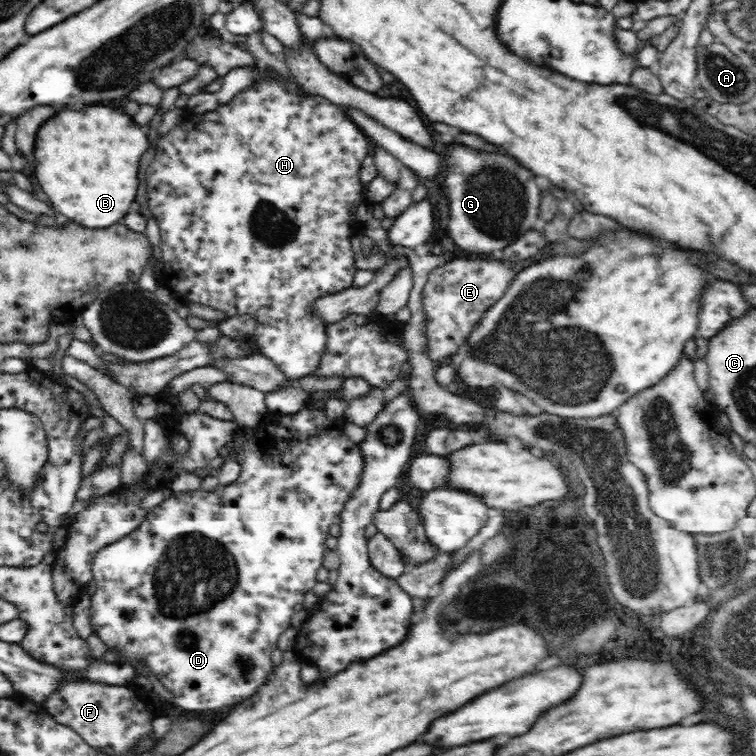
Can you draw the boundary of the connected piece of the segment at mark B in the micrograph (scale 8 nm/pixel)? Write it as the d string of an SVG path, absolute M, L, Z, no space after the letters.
M88 106L80 112L64 110L38 132L34 150L38 166L34 166L34 176L57 212L84 228L108 228L109 225L122 223L124 216L134 209L139 183L138 166L148 145L146 134L125 114L118 114L112 108Z

